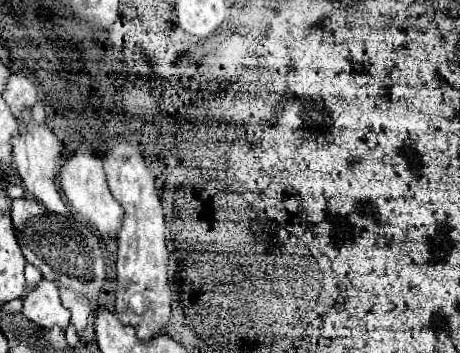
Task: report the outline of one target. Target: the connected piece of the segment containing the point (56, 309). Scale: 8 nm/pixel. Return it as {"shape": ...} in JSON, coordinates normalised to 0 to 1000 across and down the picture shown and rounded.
{"shape":[[[91,793],[74,822],[57,833],[48,890],[91,929],[130,924],[143,935],[152,918],[152,878],[135,867],[126,816],[104,793]]]}

